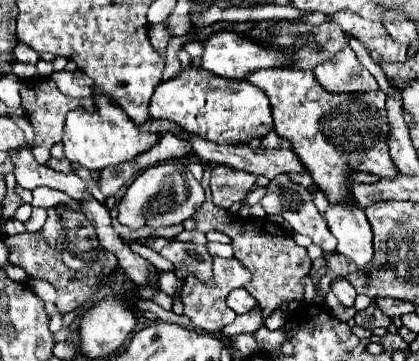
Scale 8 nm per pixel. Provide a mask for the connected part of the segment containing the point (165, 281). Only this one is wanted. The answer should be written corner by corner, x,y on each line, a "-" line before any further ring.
159,272
158,280
160,290
172,297
177,289
176,275
173,272

